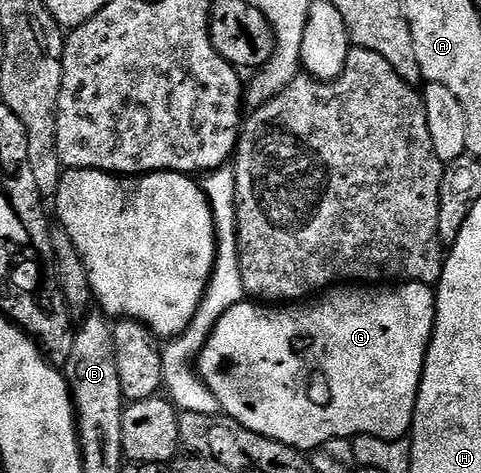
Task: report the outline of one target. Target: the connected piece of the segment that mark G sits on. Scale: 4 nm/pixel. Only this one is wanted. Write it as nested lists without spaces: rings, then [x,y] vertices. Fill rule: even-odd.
[[[405,281],[403,283],[344,283],[333,287],[323,295],[307,303],[288,303],[283,307],[265,307],[260,303],[241,303],[230,307],[226,315],[216,324],[208,345],[198,358],[198,372],[204,382],[214,391],[223,416],[232,417],[258,435],[270,438],[294,449],[309,451],[327,446],[336,438],[355,439],[372,436],[379,440],[396,441],[403,438],[412,428],[412,416],[416,410],[416,400],[420,390],[420,380],[424,374],[424,356],[432,342],[432,331],[436,328],[436,290],[431,285]]]

